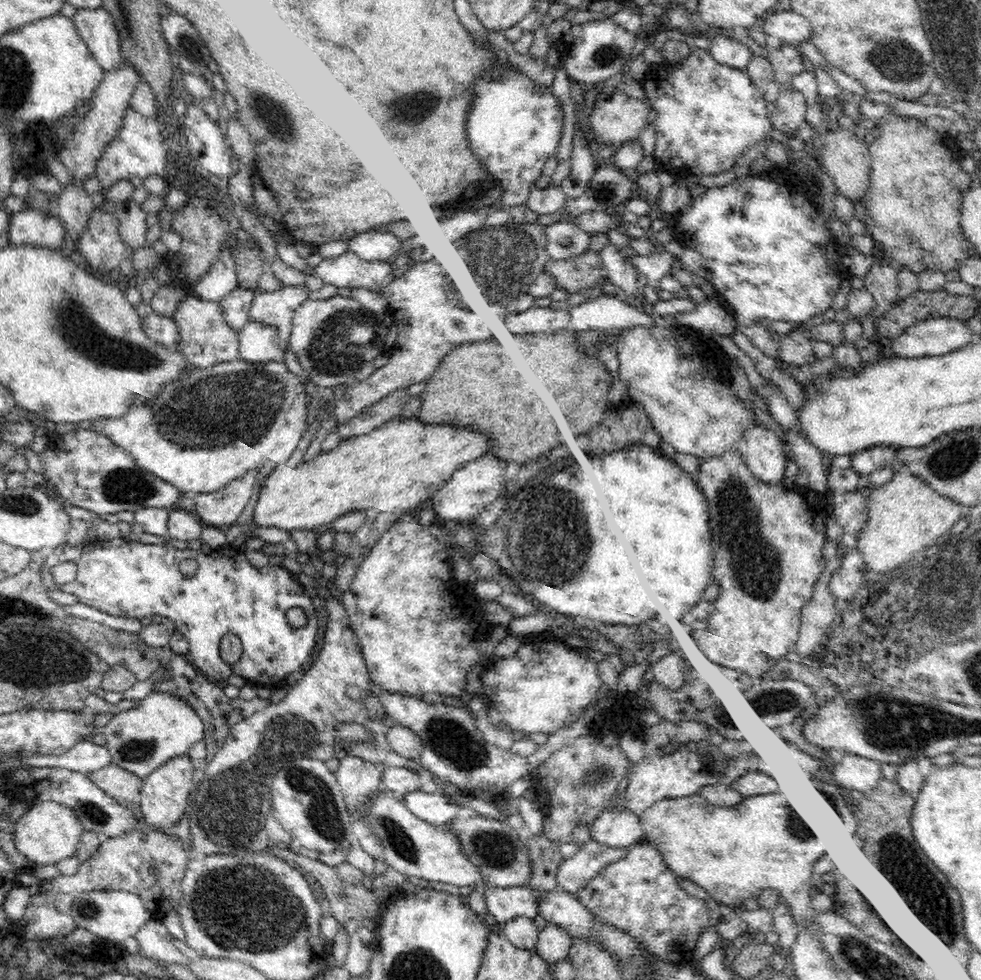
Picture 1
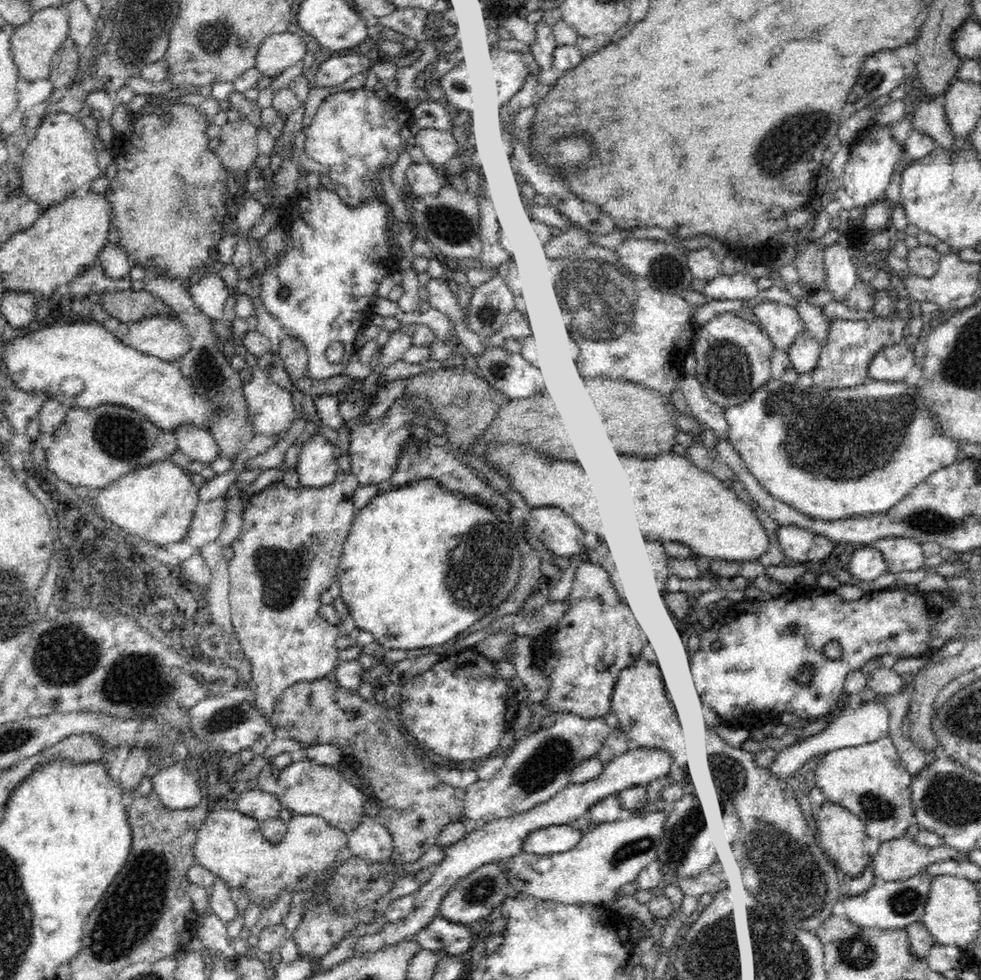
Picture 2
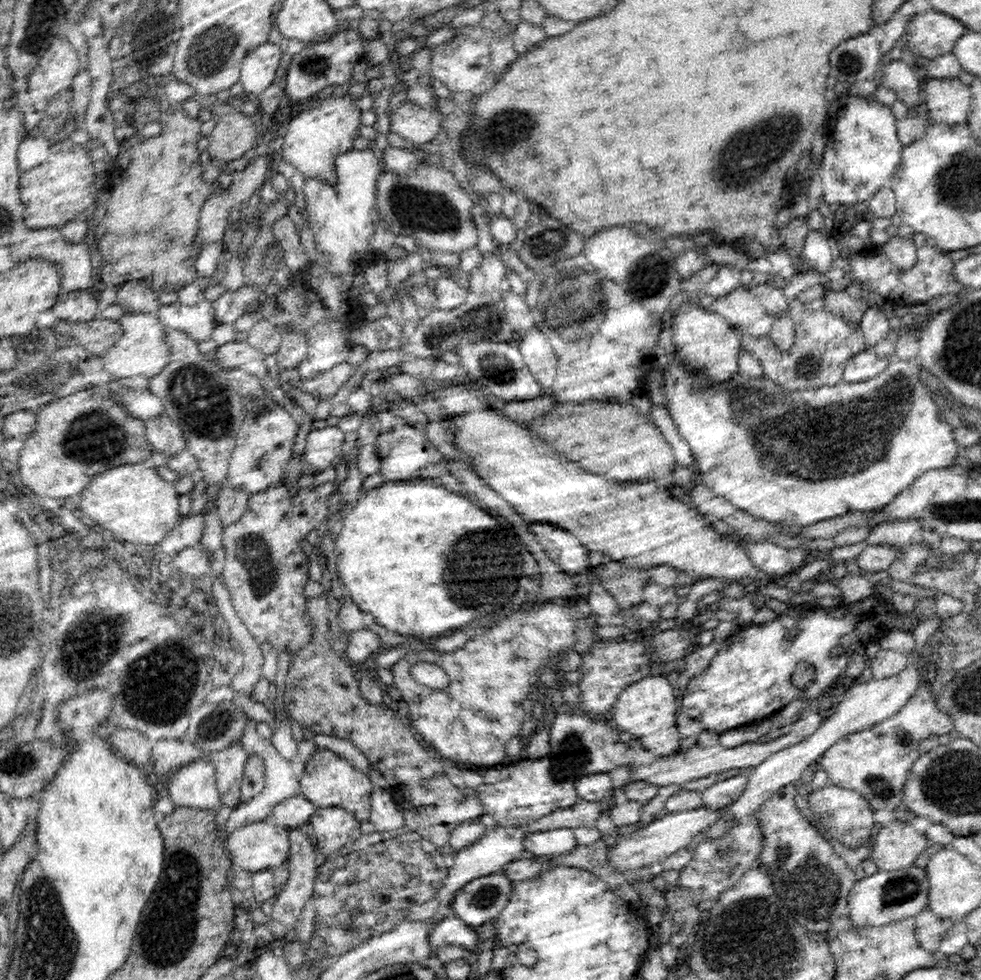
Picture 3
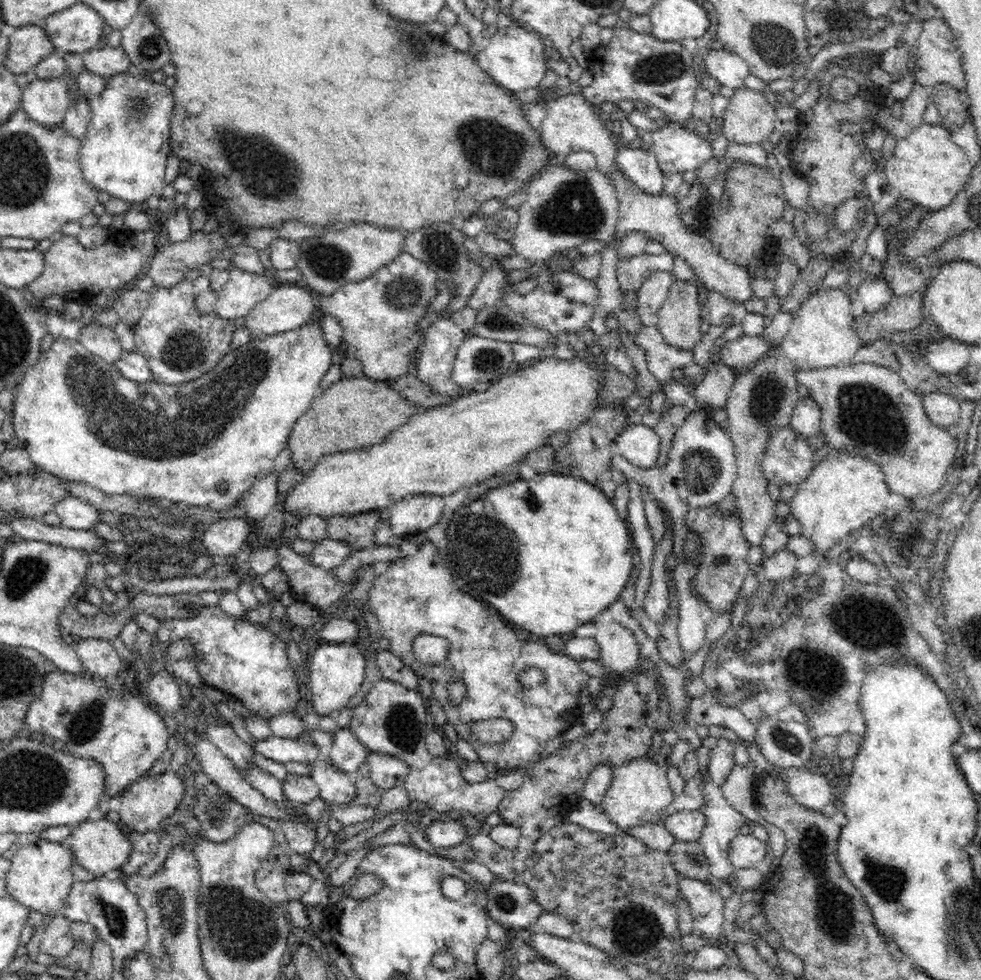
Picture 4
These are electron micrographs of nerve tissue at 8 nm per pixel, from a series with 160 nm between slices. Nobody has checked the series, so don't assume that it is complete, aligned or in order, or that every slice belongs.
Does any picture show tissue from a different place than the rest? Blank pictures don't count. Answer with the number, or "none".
none

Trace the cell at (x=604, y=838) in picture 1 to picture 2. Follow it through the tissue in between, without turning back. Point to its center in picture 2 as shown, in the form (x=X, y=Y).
(x=371, y=840)

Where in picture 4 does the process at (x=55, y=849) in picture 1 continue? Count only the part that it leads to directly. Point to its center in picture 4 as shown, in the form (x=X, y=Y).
(x=39, y=877)

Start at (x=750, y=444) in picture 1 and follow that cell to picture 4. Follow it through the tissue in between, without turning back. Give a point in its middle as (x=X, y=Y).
(x=640, y=446)

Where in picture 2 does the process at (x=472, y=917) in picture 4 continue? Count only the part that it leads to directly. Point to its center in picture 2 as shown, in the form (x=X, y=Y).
(x=558, y=963)

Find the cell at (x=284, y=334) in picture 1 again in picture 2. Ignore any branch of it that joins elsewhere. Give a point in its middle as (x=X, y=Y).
(x=783, y=324)

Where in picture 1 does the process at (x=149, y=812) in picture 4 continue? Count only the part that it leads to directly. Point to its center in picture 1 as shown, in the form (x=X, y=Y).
(x=162, y=795)

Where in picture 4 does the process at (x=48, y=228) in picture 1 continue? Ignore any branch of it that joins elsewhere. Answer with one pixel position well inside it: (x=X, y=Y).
(x=16, y=269)

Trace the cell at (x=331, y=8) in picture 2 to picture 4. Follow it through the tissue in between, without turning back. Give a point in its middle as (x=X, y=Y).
(x=676, y=16)

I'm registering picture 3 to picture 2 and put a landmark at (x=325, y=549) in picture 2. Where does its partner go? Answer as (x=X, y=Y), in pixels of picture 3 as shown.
(x=319, y=541)

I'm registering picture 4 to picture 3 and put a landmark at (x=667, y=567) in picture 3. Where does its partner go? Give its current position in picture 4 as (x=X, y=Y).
(x=311, y=534)

